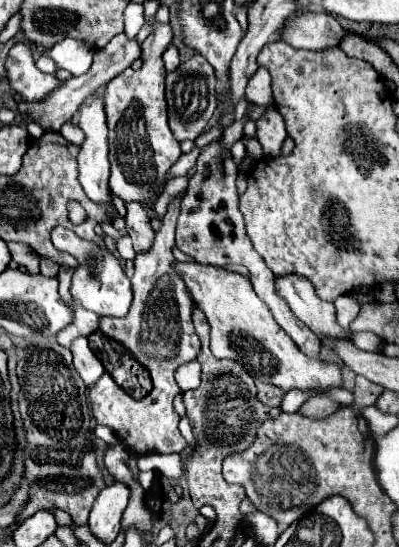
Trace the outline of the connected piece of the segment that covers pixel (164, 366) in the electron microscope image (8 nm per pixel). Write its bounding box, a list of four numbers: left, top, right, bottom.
[90,193,200,455]

